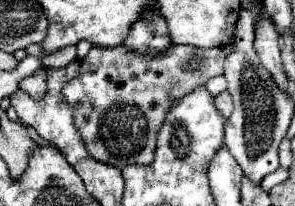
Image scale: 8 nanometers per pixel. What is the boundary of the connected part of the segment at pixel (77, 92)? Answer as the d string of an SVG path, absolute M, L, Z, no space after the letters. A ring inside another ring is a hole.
M93 46L91 52L81 60L81 78L69 82L63 88L63 92L65 100L73 106L75 126L81 132L89 154L95 160L113 164L117 168L123 168L127 164L151 164L157 130L163 124L165 112L173 104L173 100L183 98L187 92L205 84L209 78L221 76L223 62L225 62L223 48L203 50L195 46L173 46L169 48L169 52L161 52L155 58L147 58L139 54L135 56L131 50L125 50L123 46L117 48Z

